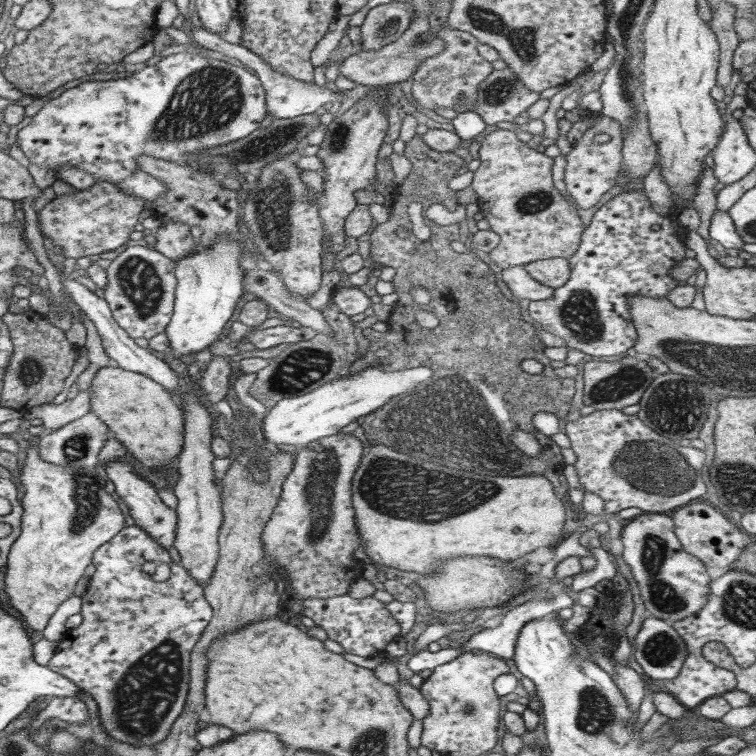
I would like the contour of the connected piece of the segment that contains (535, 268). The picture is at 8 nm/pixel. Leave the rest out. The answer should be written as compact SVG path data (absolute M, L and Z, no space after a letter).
M556 257L526 264L523 268L534 277L534 280L550 287L562 286L571 274L570 262L567 258Z

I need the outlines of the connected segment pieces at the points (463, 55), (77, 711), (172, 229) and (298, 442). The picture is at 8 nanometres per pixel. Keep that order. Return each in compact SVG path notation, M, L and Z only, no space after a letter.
M435 17L431 18L433 30L440 39L444 39L446 47L444 51L425 62L417 69L412 76L412 94L416 101L424 108L435 110L438 107L448 107L457 110L463 106L463 110L474 110L478 85L493 72L493 66L478 53L478 39L468 32L442 29Z
M79 696L51 697L48 699L46 708L41 710L39 716L30 724L30 733L32 736L46 720L49 721L52 718L60 718L71 724L72 727L77 727L83 724L88 717L90 717L88 708Z
M166 221L155 230L156 243L151 246L166 258L176 262L190 255L197 246L190 234L191 226L180 221Z
M364 368L358 373L347 373L320 388L312 388L308 393L282 399L269 409L264 416L264 440L271 444L292 444L299 449L315 440L336 434L344 426L354 422L360 416L367 417L374 408L382 408L390 400L390 396L398 396L410 392L410 388L418 388L418 384L430 378L428 368L410 368L386 372L385 368Z

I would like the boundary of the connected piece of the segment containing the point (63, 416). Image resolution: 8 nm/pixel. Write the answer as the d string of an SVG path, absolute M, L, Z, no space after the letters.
M87 389L61 404L46 403L34 406L24 411L24 418L28 420L40 418L44 427L56 430L78 419L78 417L88 414L88 412L90 412L90 393Z

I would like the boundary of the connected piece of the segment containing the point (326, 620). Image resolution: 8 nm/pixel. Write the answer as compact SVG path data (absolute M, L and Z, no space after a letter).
M348 594L333 598L308 598L304 601L304 615L312 618L326 631L328 639L340 643L346 652L372 657L384 653L386 645L396 640L402 630L400 622L388 612L386 605L373 597L354 599Z

